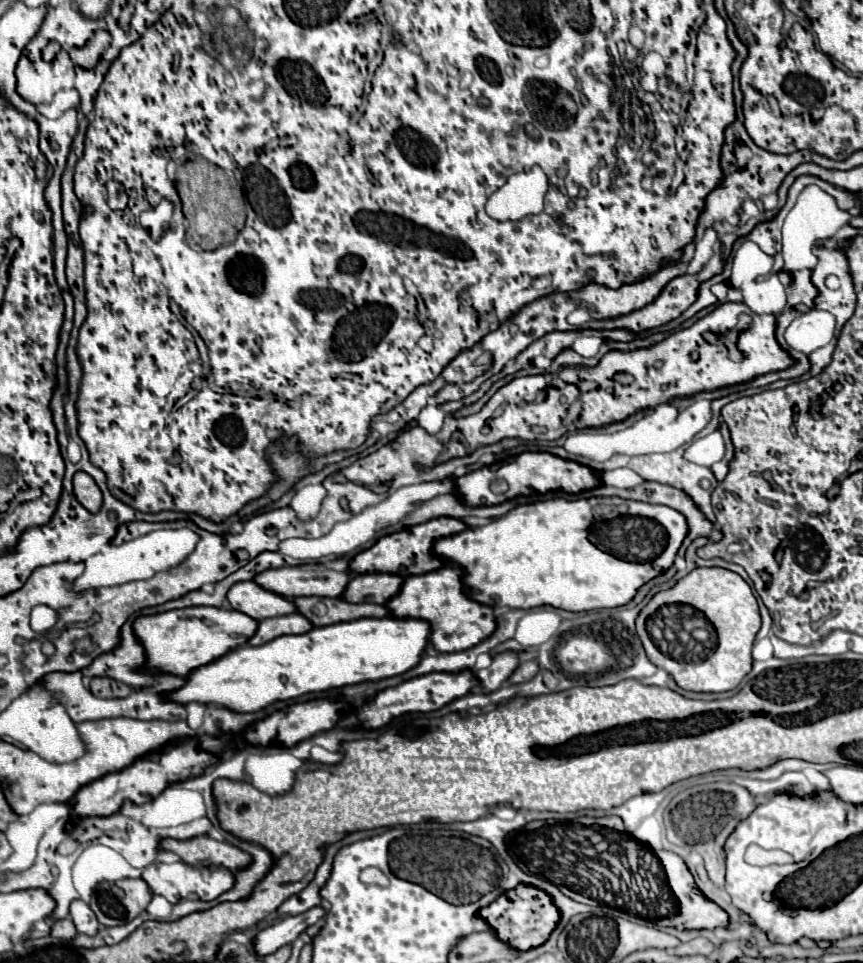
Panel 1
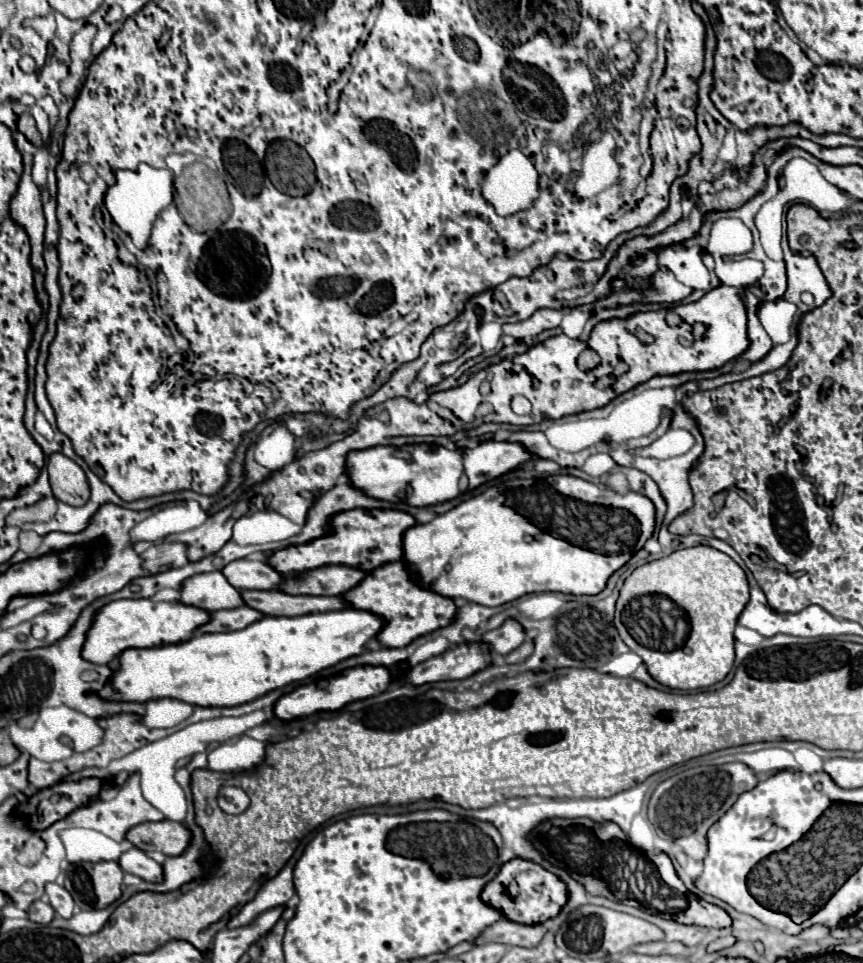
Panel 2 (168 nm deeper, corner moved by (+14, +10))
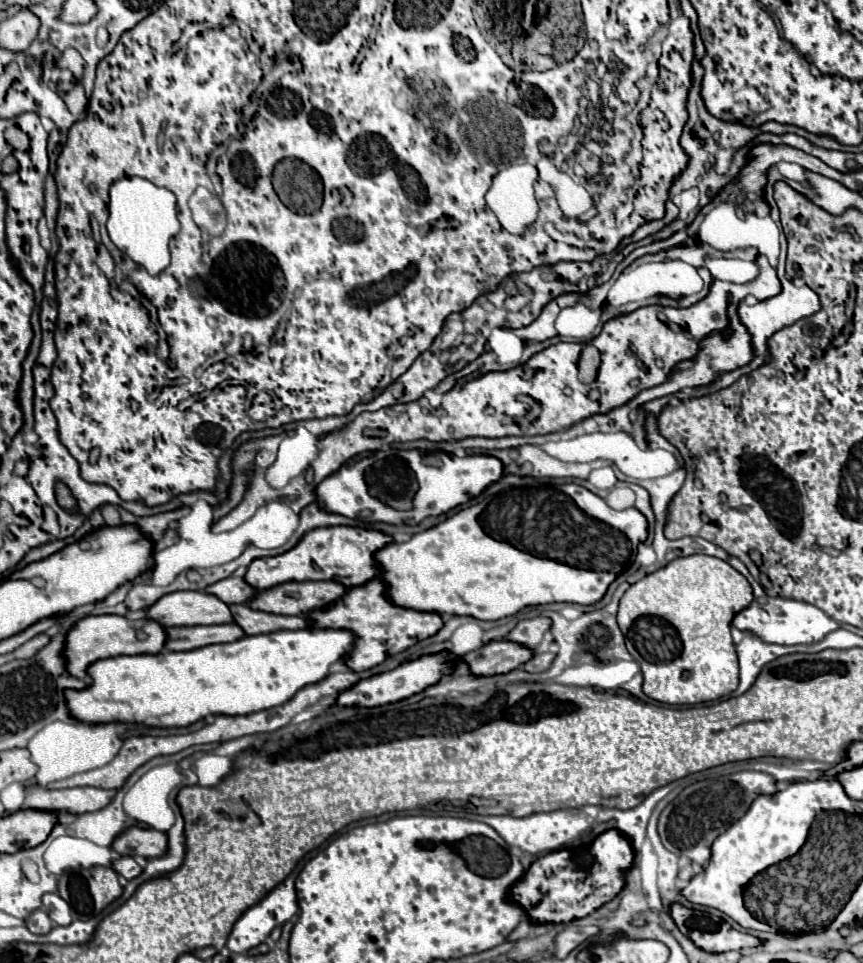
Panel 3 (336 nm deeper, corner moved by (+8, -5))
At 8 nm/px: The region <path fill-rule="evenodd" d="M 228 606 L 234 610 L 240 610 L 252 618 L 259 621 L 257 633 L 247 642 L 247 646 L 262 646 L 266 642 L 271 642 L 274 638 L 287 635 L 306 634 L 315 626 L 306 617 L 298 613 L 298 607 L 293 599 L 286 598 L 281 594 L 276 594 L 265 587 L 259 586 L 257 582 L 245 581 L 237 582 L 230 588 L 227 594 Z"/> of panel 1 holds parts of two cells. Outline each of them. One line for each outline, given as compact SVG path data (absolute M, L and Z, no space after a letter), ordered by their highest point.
M253 581L237 582L230 588L227 597L229 607L240 610L258 621L298 613L293 599L266 590Z
M299 613L265 618L259 621L257 633L250 638L247 646L262 646L280 636L306 634L312 628L315 628L312 622Z

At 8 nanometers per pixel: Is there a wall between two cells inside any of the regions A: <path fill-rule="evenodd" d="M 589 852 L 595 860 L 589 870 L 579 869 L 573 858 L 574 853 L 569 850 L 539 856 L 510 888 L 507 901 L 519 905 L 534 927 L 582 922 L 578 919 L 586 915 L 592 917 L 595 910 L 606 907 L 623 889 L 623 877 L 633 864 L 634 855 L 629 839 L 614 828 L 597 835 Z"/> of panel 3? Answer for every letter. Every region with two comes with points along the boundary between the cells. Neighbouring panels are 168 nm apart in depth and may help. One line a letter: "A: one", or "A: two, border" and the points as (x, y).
A: one

